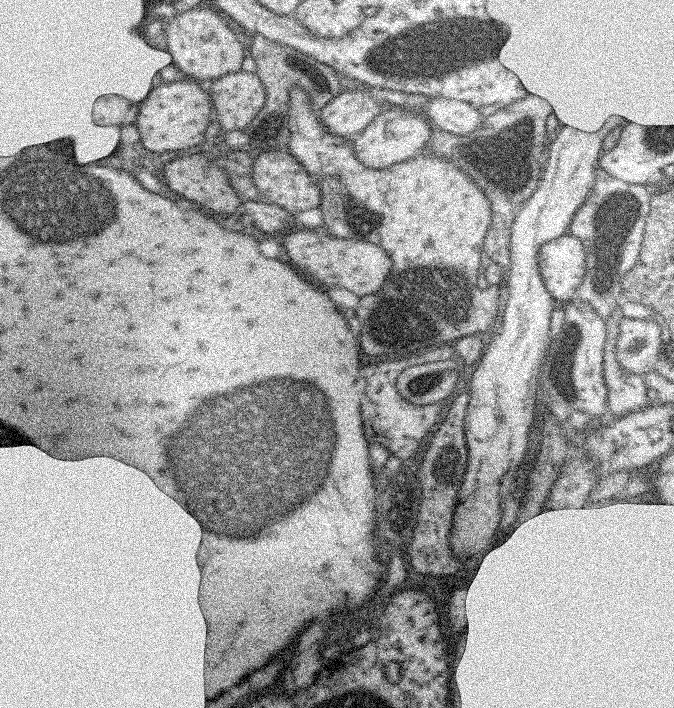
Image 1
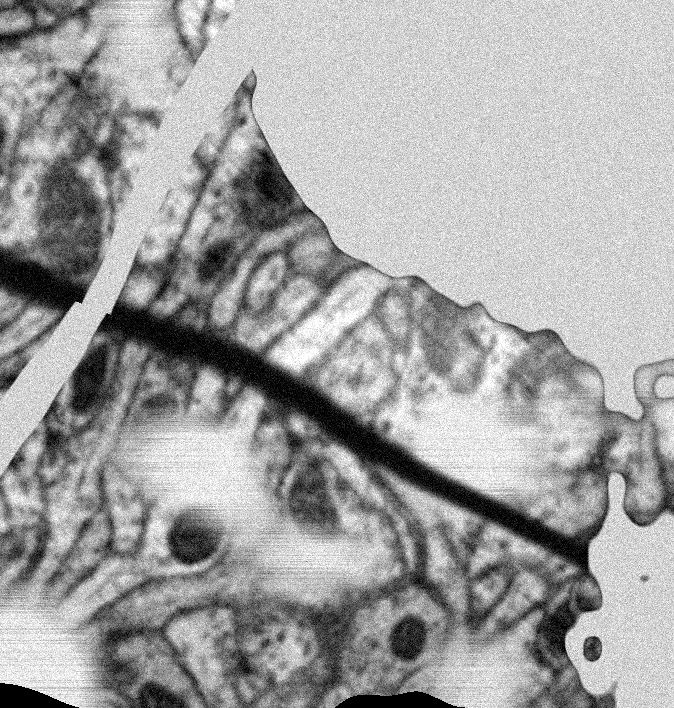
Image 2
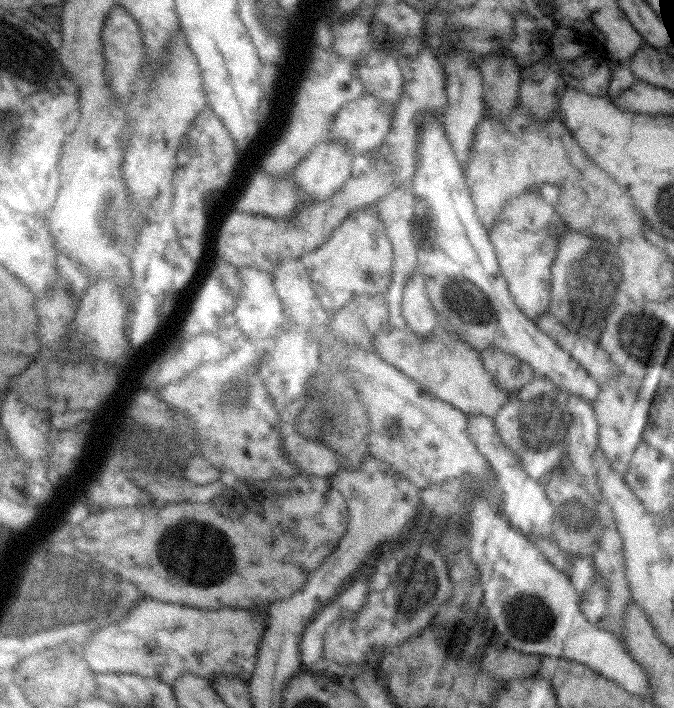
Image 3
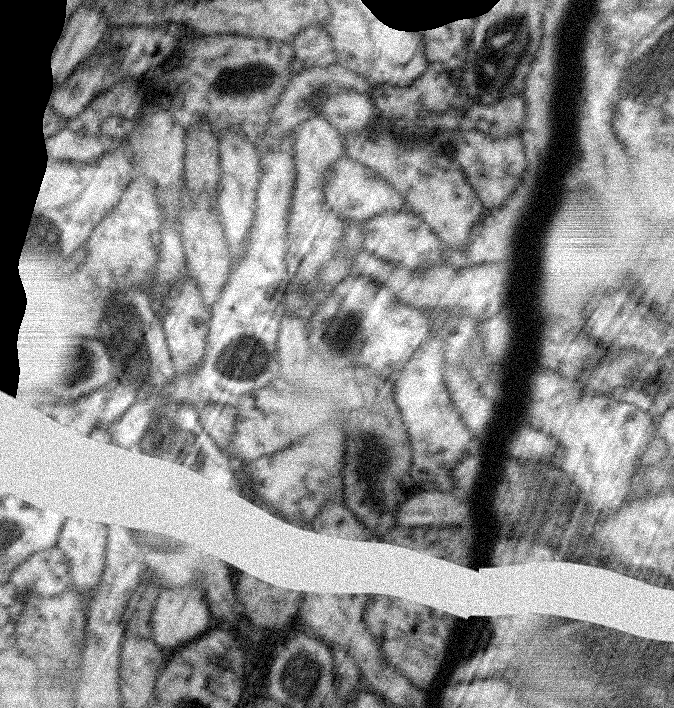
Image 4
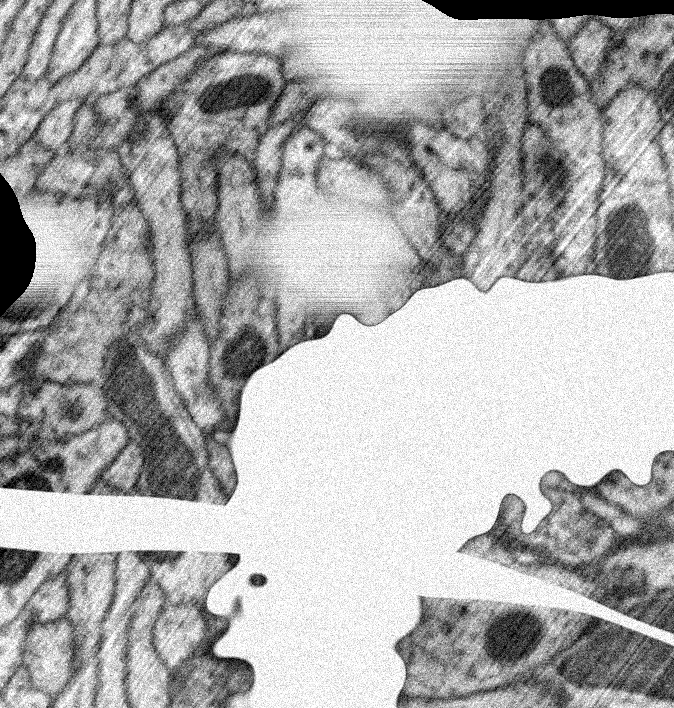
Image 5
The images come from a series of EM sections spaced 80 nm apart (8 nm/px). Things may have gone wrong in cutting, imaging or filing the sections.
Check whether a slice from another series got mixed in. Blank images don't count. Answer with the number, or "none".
1

